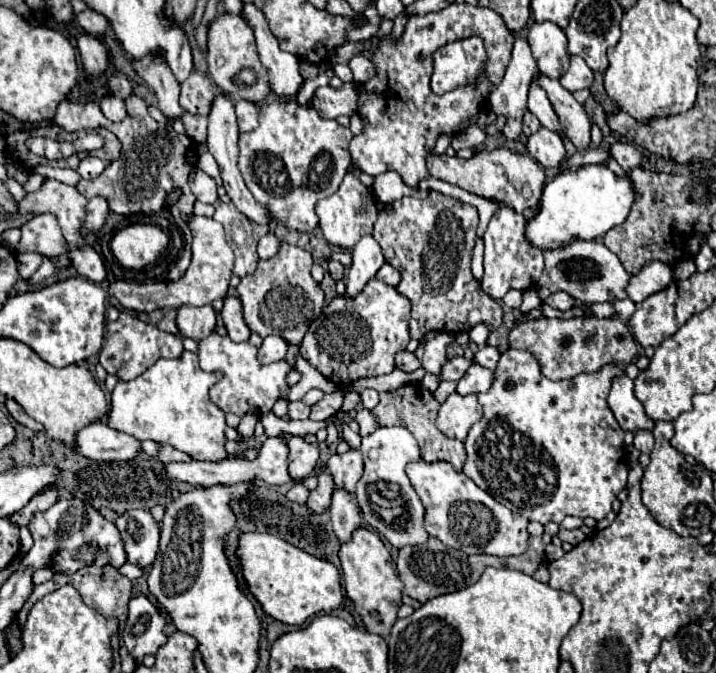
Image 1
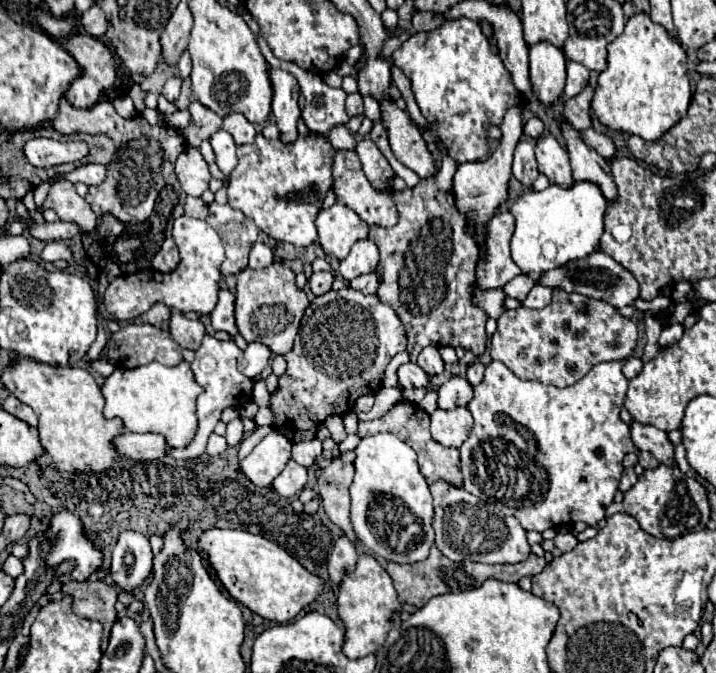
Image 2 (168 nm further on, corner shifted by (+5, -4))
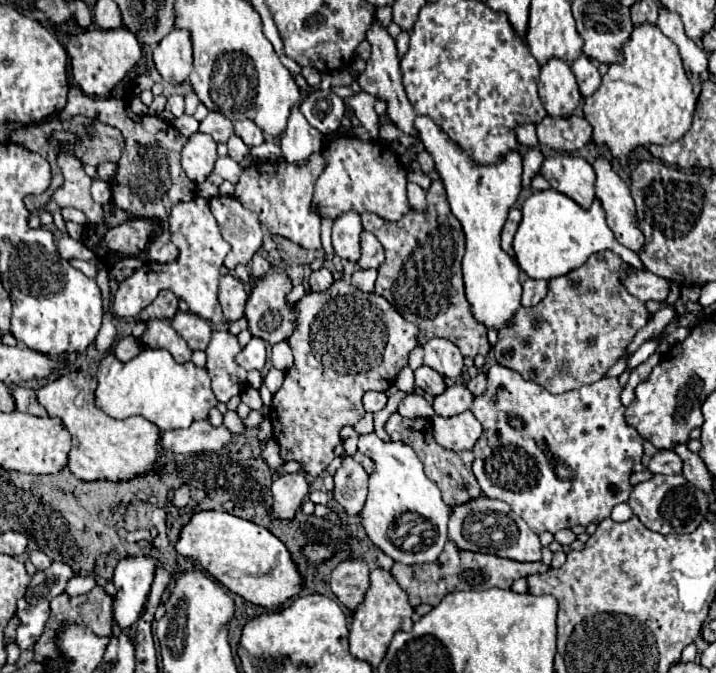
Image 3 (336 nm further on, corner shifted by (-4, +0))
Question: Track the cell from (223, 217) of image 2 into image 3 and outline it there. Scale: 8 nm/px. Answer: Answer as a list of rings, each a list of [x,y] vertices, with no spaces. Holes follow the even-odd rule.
[[[215,196],[209,200],[209,206],[221,226],[223,238],[231,244],[231,252],[225,258],[225,268],[233,272],[237,264],[247,266],[263,242],[257,214],[243,208],[235,196]]]

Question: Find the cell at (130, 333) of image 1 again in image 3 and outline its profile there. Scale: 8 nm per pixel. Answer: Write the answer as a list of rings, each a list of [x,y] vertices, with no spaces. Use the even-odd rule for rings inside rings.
[[[149,320],[147,322],[147,328],[143,332],[143,336],[139,338],[141,346],[143,348],[151,348],[151,350],[157,350],[157,348],[163,348],[167,352],[171,352],[171,356],[177,360],[177,362],[189,362],[193,352],[191,348],[187,346],[187,342],[173,330],[171,322],[169,320]]]

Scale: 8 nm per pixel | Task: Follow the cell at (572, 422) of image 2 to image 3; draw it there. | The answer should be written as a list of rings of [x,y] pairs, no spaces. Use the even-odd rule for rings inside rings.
[[[493,364],[487,372],[485,394],[477,396],[471,406],[475,418],[483,424],[483,434],[473,446],[473,474],[483,494],[507,502],[535,534],[545,530],[555,534],[563,528],[573,528],[577,524],[587,526],[591,522],[599,524],[609,518],[613,506],[629,498],[633,488],[629,484],[629,476],[643,456],[641,436],[625,420],[625,406],[619,400],[621,390],[619,378],[605,376],[595,384],[587,384],[577,390],[551,394],[547,388],[523,380],[519,372]],[[557,466],[565,466],[569,476],[561,478],[557,474]]]

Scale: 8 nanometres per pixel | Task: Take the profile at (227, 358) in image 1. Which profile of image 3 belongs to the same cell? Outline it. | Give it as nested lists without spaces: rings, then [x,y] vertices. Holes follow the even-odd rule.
[[[213,332],[211,342],[205,350],[207,354],[207,372],[211,374],[213,380],[213,394],[217,398],[217,402],[229,402],[231,396],[235,394],[243,394],[243,390],[247,388],[247,370],[243,370],[237,362],[235,356],[241,352],[241,346],[237,342],[237,336],[229,334],[229,332]]]

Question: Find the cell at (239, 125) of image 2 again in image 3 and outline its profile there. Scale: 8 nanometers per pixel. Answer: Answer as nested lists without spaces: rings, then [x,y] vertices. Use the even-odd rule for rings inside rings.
[[[237,120],[235,122],[235,134],[249,146],[259,146],[265,142],[265,136],[263,136],[263,130],[253,122],[253,120]]]

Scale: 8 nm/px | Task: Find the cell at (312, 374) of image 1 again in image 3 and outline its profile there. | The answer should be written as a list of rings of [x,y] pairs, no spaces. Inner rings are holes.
[[[271,270],[269,274],[255,280],[255,286],[253,286],[247,306],[245,306],[245,318],[249,322],[249,330],[253,336],[257,336],[269,344],[289,340],[289,336],[297,328],[297,310],[295,310],[295,306],[289,306],[289,302],[287,302],[287,294],[291,292],[291,288],[293,288],[291,278],[283,270]]]

